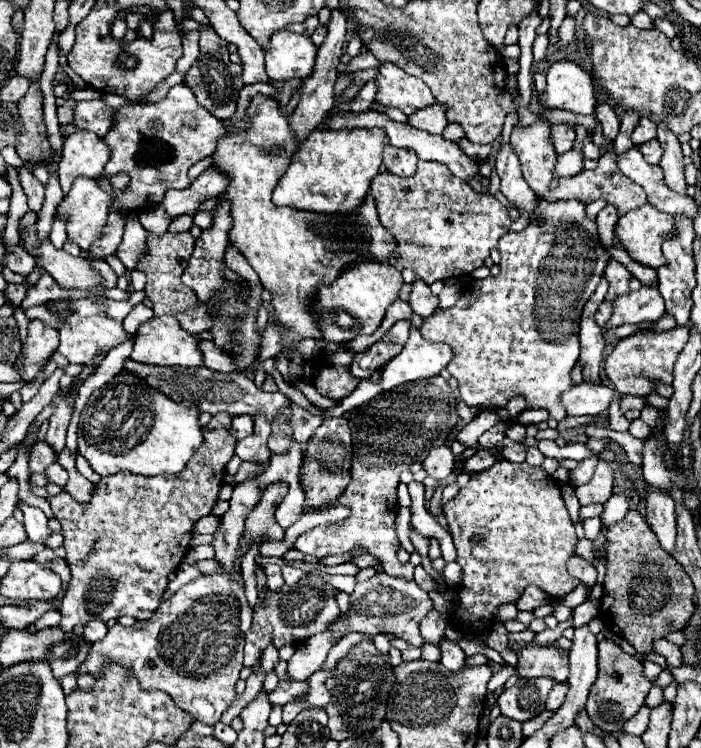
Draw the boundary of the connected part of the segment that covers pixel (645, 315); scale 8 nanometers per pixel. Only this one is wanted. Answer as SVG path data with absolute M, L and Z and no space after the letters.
M641 286L637 292L629 292L613 300L613 316L605 324L605 328L615 328L623 324L643 324L655 322L665 314L665 304L657 286Z

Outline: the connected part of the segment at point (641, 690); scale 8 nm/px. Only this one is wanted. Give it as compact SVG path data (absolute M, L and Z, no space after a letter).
M613 640L599 642L599 676L587 700L587 714L597 728L603 732L619 732L623 724L643 706L649 688L651 682L643 676L643 664L639 660L625 654Z

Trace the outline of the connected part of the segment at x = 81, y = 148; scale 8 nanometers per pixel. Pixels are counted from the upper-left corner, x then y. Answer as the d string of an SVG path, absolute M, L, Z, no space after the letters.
M77 130L75 134L67 136L63 158L59 162L59 180L63 194L69 192L77 176L99 178L107 160L109 160L107 144L99 136L93 136L93 132Z

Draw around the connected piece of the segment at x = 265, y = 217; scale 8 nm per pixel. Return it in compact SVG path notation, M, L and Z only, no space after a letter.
M257 94L245 110L241 124L227 126L227 134L217 140L217 150L209 166L229 178L225 192L217 196L217 204L225 200L231 204L233 228L229 232L229 242L259 274L263 288L273 294L271 304L279 324L285 326L283 346L291 346L301 338L321 338L307 310L319 282L331 284L343 268L365 258L387 262L393 250L393 236L381 226L371 194L357 212L341 218L279 208L271 202L273 188L287 172L299 144L293 128L289 128L287 118L279 110L279 102L265 94Z

